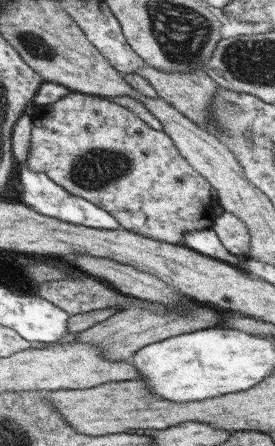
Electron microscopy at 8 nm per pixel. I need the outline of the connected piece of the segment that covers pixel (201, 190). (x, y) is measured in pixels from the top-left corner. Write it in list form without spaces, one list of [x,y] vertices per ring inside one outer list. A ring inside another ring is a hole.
[[[69,92],[55,104],[43,106],[35,116],[35,124],[31,156],[25,166],[29,166],[29,170],[43,172],[75,196],[101,206],[113,214],[119,228],[165,244],[183,246],[185,234],[203,232],[213,226],[213,214],[209,212],[211,206],[207,206],[211,204],[209,182],[205,182],[205,178],[201,178],[201,174],[197,174],[197,170],[181,158],[175,142],[163,130],[149,128],[137,114],[117,102],[105,96]]]

